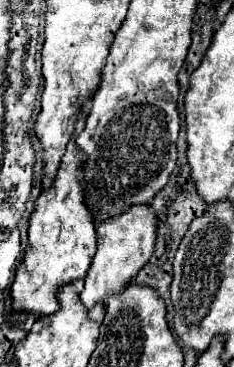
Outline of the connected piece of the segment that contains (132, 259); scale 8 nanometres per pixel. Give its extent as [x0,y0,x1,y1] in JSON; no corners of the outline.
[81,204,157,308]

